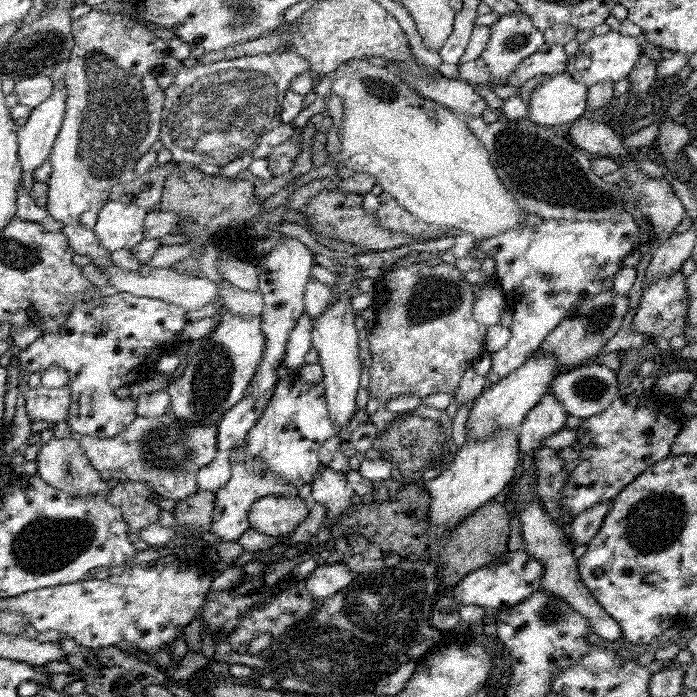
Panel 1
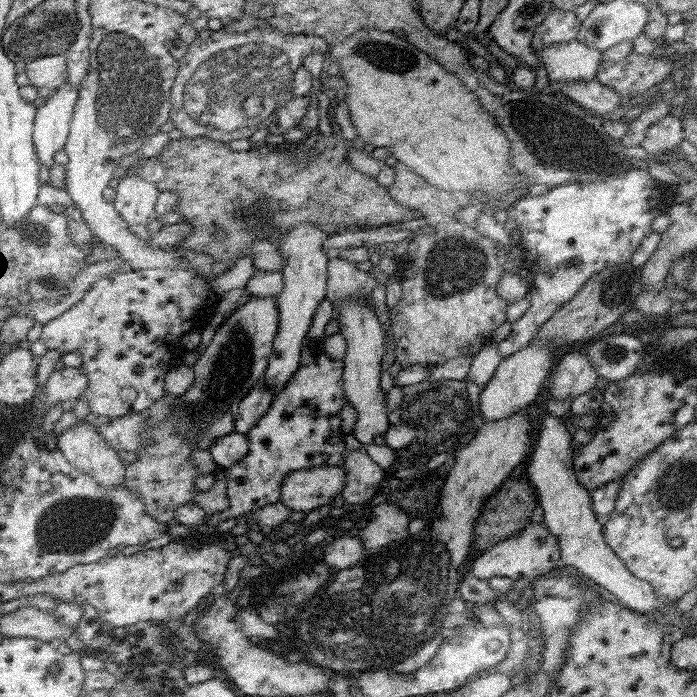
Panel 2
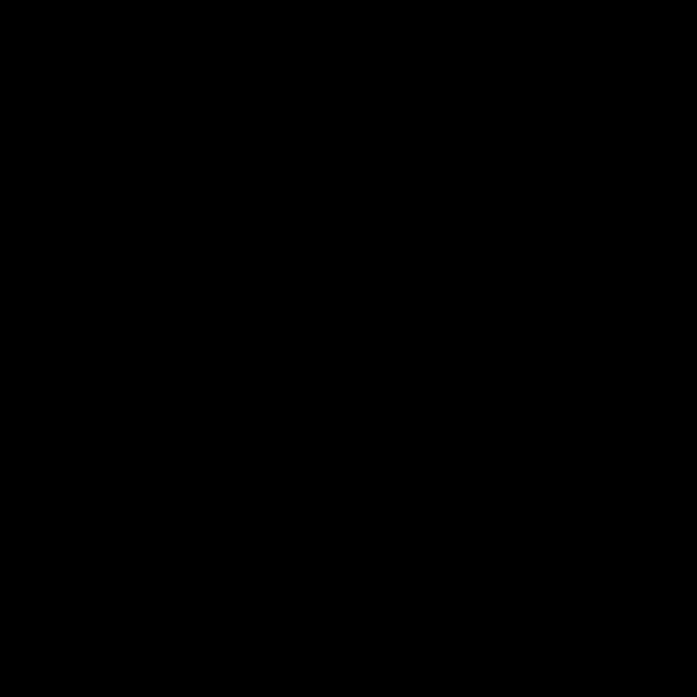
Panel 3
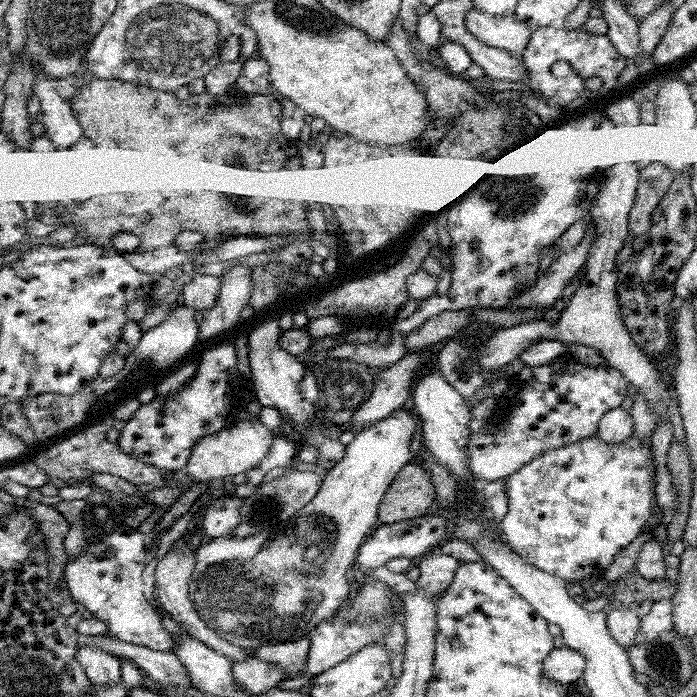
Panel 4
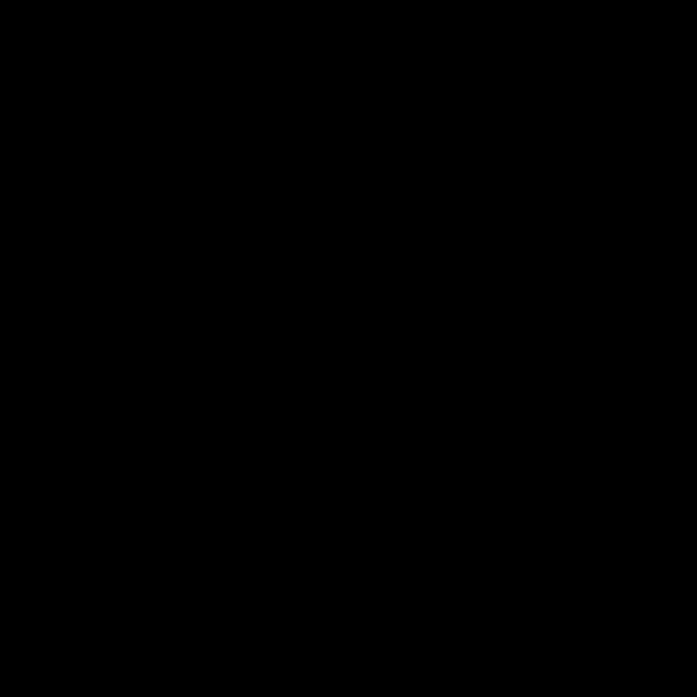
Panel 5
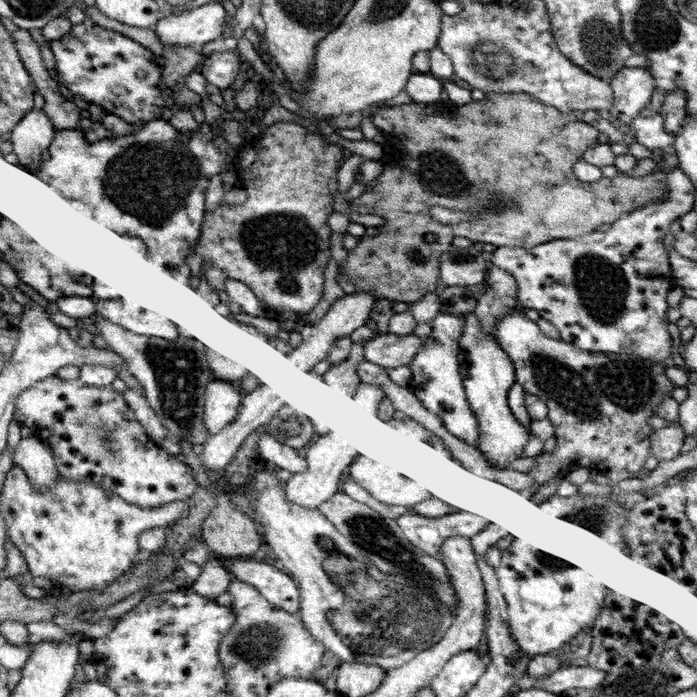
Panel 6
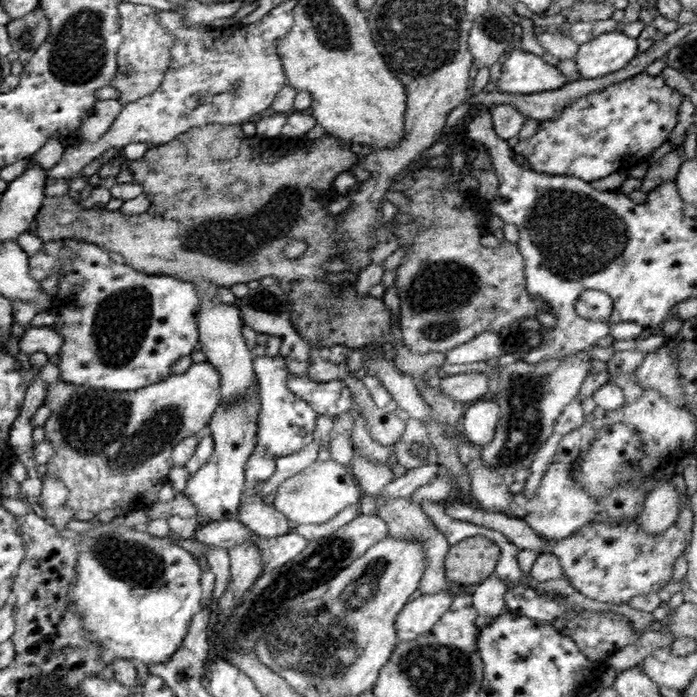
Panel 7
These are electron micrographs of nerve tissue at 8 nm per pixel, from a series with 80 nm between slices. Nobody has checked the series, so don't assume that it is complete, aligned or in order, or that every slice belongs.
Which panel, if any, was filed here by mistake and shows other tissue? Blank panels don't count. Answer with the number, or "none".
none

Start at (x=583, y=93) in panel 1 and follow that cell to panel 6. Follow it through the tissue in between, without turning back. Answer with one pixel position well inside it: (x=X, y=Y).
(x=199, y=27)

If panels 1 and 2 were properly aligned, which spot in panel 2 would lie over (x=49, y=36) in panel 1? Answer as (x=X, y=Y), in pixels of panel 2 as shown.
(x=62, y=14)

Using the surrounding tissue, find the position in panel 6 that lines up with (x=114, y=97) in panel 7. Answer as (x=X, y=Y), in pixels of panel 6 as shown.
(x=613, y=66)

